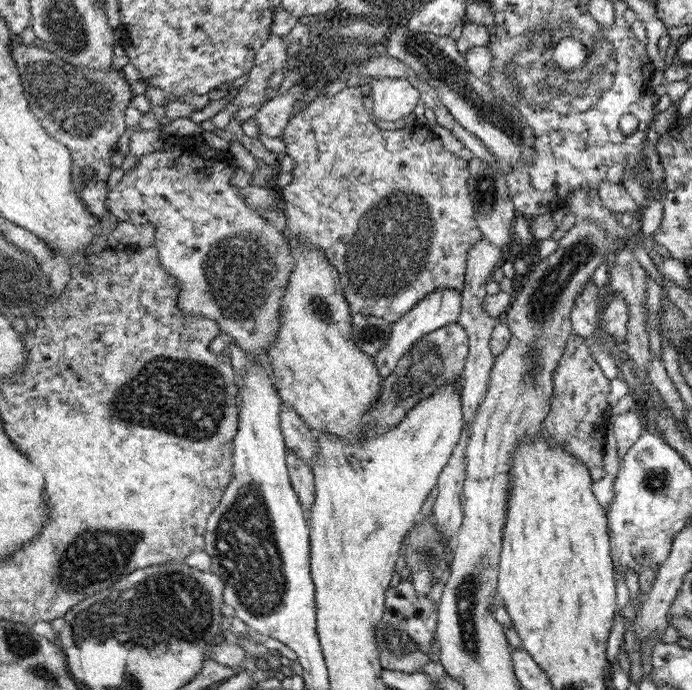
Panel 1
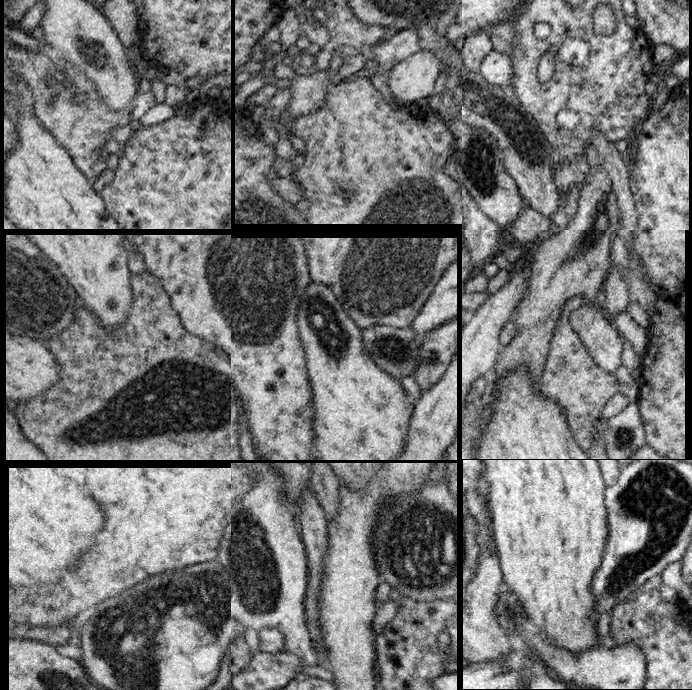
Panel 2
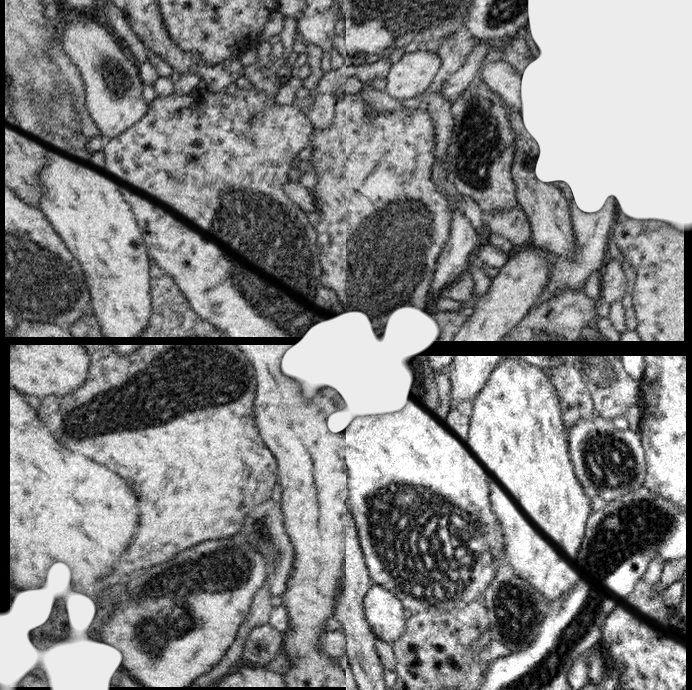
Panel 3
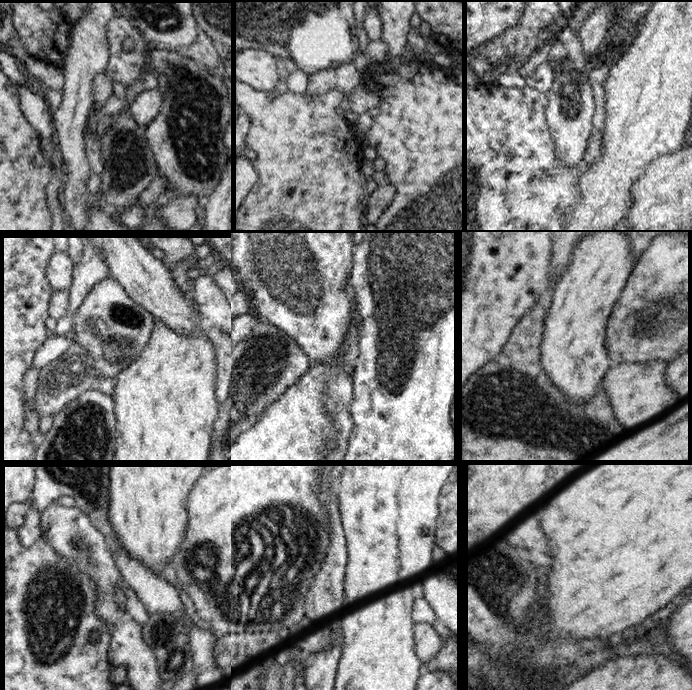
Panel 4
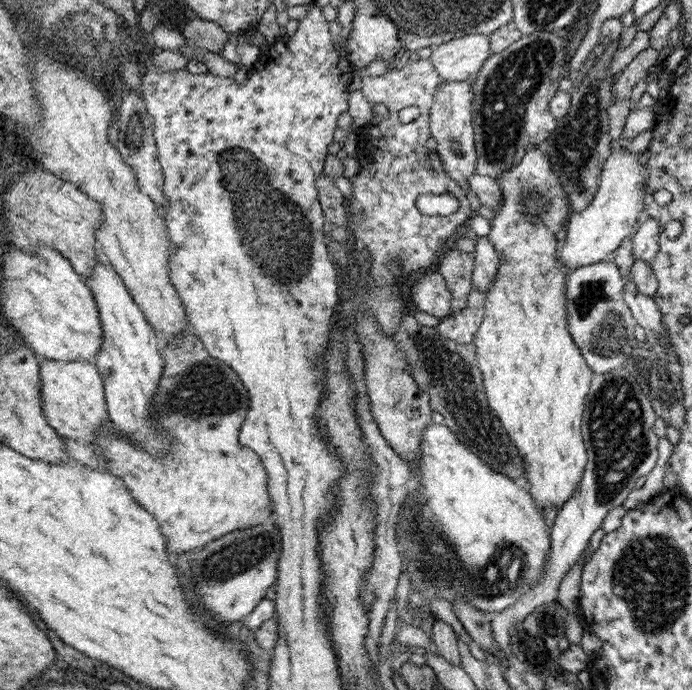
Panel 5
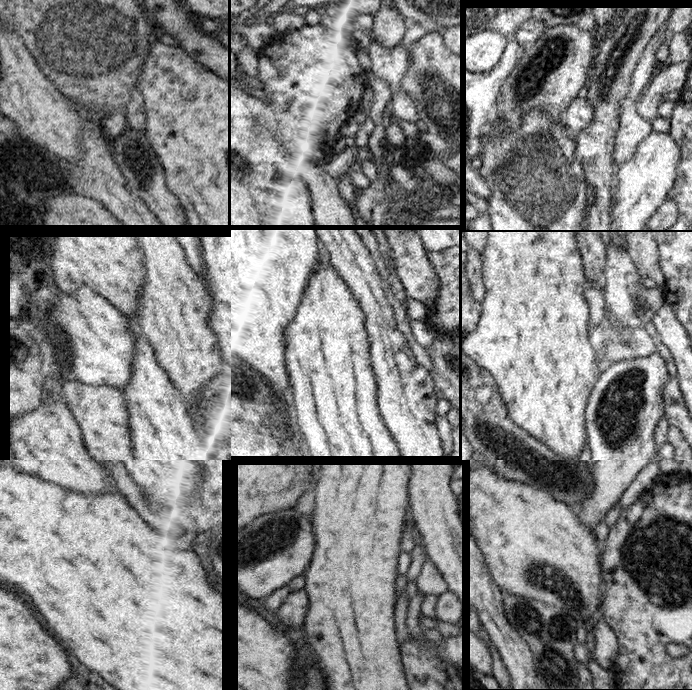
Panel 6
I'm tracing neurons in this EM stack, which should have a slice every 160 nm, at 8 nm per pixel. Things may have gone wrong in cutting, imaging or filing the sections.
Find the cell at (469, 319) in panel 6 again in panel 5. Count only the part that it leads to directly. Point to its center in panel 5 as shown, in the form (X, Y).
(457, 267)

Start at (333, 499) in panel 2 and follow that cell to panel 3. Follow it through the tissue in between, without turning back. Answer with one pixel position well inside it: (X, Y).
(361, 642)

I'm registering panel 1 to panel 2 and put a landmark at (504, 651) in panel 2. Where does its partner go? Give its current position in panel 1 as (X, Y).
(503, 652)

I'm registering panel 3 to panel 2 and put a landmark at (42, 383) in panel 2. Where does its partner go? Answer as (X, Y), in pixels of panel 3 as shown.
(50, 367)

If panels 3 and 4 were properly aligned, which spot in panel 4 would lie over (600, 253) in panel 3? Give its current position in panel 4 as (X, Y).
(83, 260)

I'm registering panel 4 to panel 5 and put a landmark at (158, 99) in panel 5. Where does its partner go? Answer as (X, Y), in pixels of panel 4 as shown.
(540, 104)

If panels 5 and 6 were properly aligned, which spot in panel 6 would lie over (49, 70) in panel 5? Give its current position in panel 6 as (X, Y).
(44, 70)

